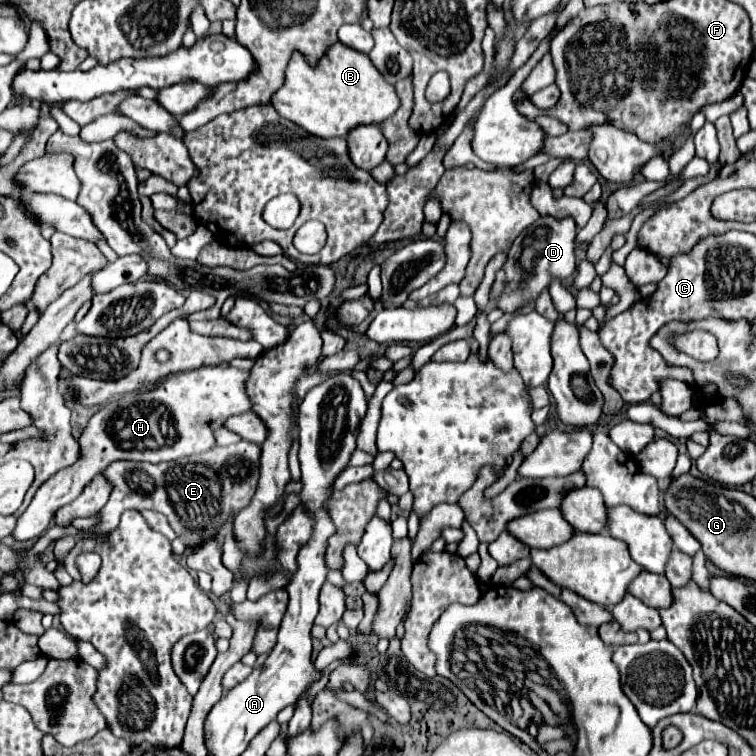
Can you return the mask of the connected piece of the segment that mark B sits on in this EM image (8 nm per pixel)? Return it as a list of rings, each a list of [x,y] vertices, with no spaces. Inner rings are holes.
[[[338,42],[328,48],[316,68],[308,66],[302,54],[294,54],[286,70],[286,82],[272,98],[272,106],[276,106],[284,118],[292,118],[292,122],[304,126],[310,134],[344,138],[356,126],[380,124],[390,118],[400,108],[400,98],[396,88],[382,78],[366,54]]]

